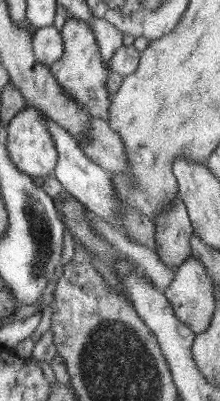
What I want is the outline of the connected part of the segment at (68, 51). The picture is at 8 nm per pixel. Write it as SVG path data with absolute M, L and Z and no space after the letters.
M68 17L60 32L62 33L64 52L55 63L50 65L50 70L67 97L71 97L73 101L83 106L92 117L108 121L112 95L107 91L106 83L110 70L101 57L100 47L91 23Z

